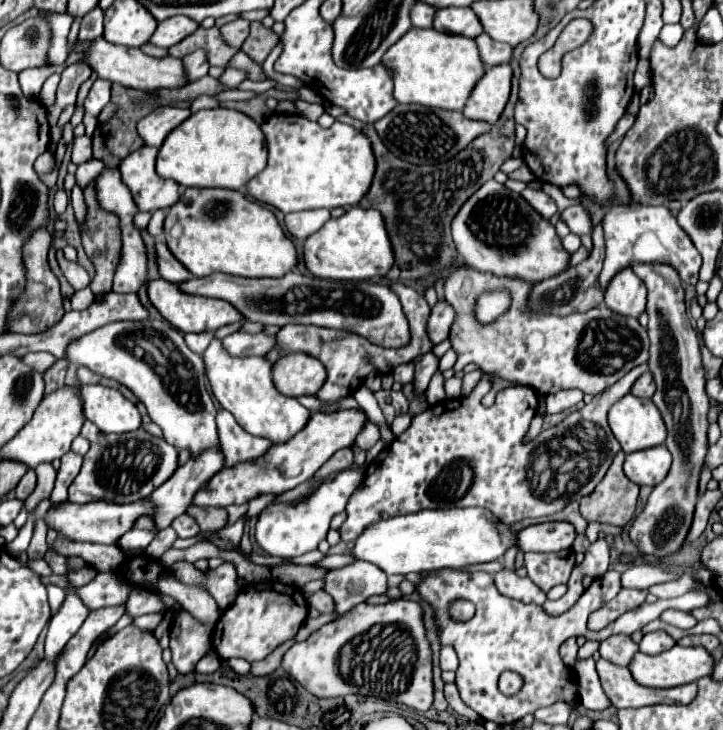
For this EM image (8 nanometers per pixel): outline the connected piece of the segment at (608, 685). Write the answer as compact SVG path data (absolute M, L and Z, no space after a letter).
M604 658L596 662L602 688L616 708L640 708L652 704L688 704L696 698L696 682L680 688L644 688L636 684L626 666L612 664Z

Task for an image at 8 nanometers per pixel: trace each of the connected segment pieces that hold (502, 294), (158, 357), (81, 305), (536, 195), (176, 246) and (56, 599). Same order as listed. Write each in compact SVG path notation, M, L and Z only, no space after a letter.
M496 288L496 290L486 290L476 298L474 304L474 316L482 324L492 324L496 318L508 312L512 304L510 290L506 288Z
M150 318L140 322L112 322L74 340L68 346L66 360L124 384L146 406L152 422L162 428L164 440L178 450L186 448L194 456L206 446L218 444L216 408L206 390L202 356L186 346L184 334L172 324Z
M84 288L84 290L78 290L74 296L72 296L72 308L75 311L86 310L94 302L94 294L90 288Z
M524 188L520 194L522 194L522 198L528 200L528 204L532 204L532 208L534 208L542 218L546 218L546 220L550 220L550 218L558 212L554 200L552 200L548 194L544 194L542 190Z
M186 188L180 200L170 208L164 220L164 234L170 252L194 276L208 276L214 272L244 276L244 278L280 278L296 266L296 248L282 232L276 216L248 200L242 192L226 188Z
M48 586L48 600L50 600L50 608L52 608L52 614L56 614L64 602L66 594L62 588L58 586Z

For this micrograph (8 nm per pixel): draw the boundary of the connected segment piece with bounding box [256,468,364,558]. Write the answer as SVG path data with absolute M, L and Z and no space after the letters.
M348 468L340 472L334 480L324 482L308 500L292 506L292 504L276 504L268 506L260 516L256 524L256 542L270 554L280 558L294 558L302 556L310 550L314 550L328 534L330 520L334 514L342 512L350 494L358 488L364 474L360 468Z

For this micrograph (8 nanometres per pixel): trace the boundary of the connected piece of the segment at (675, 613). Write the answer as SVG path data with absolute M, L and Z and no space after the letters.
M670 610L668 616L666 616L666 620L668 620L672 626L676 626L676 628L692 628L692 626L698 624L698 620L696 620L692 614L680 612L680 610Z

